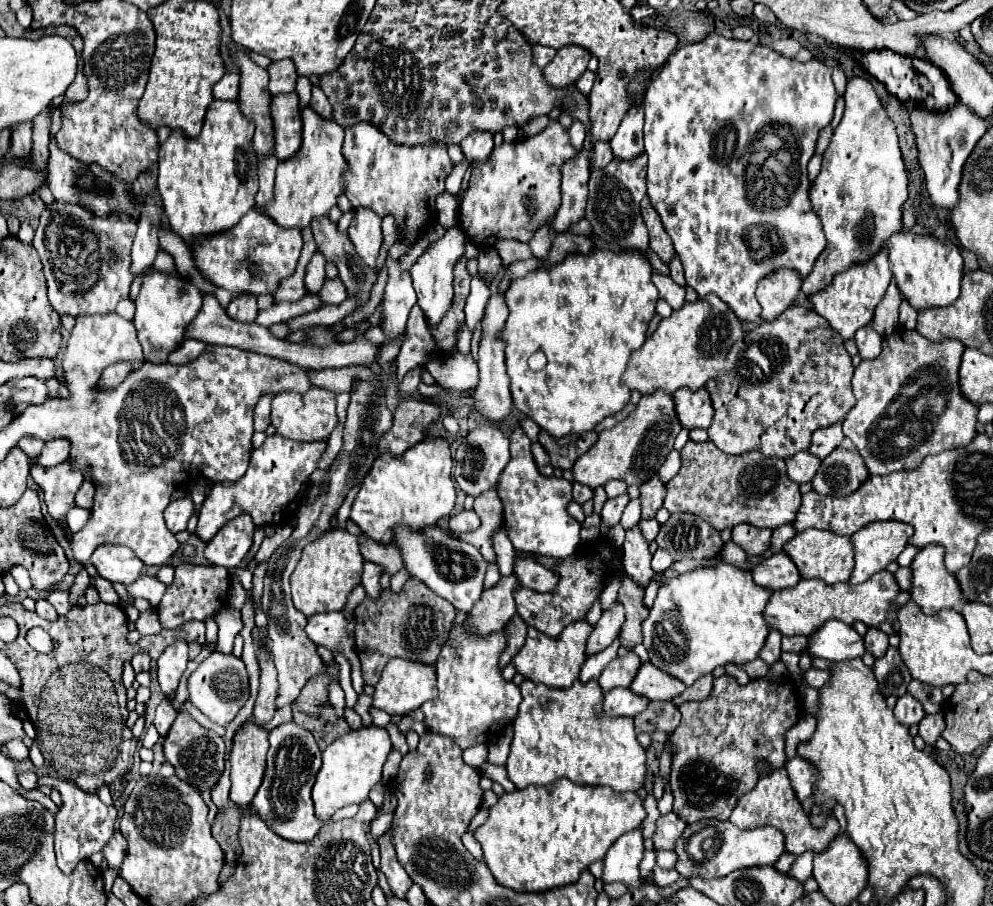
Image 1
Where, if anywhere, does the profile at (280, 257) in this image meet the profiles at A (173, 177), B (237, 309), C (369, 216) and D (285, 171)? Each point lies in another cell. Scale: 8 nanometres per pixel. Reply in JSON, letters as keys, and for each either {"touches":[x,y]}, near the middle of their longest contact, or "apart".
{"A":{"touches":[222,232]},"B":{"touches":[246,293]},"C":"apart","D":{"touches":[276,222]}}

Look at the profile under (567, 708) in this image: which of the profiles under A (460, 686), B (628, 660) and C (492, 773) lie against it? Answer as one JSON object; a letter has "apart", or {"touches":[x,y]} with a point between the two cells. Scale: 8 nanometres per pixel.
{"A":{"touches":[519,703]},"B":{"touches":[599,686]},"C":{"touches":[509,777]}}

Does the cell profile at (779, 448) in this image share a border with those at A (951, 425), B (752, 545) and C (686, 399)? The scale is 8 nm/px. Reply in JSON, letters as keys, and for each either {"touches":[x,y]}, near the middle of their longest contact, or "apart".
{"A":{"touches":[853,396]},"B":"apart","C":{"touches":[711,406]}}

